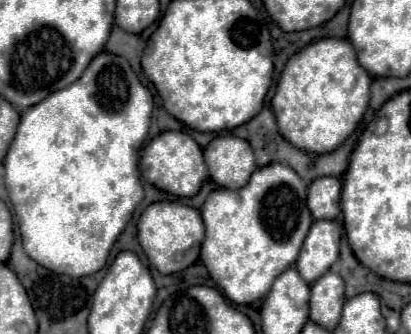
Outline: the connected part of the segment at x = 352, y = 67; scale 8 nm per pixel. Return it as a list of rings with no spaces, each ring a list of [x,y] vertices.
[[[319,39],[295,53],[277,83],[273,111],[279,133],[307,153],[331,153],[359,125],[369,107],[371,75],[357,63],[347,39]]]

